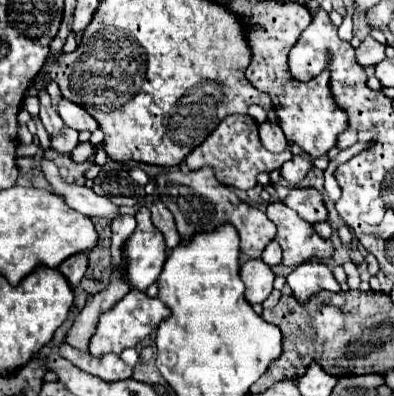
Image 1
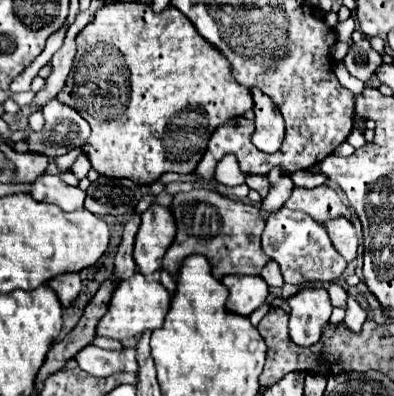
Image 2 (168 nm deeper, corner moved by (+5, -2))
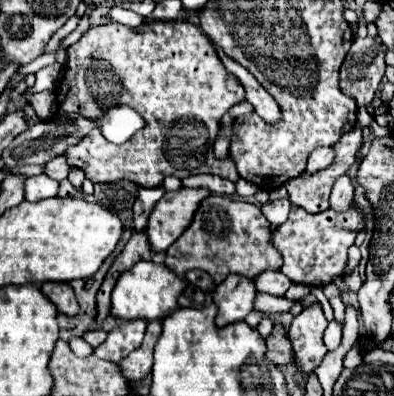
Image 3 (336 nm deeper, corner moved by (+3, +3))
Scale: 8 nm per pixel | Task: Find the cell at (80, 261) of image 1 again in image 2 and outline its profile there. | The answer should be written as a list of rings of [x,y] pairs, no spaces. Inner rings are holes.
[[[57,275],[57,279],[51,279],[47,285],[55,291],[55,295],[59,297],[59,303],[63,307],[69,307],[81,291],[79,275]]]

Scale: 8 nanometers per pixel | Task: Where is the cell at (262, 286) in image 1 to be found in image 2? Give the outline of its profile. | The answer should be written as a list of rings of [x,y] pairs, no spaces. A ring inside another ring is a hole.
[[[227,275],[225,279],[221,279],[221,283],[229,289],[225,309],[235,315],[249,317],[265,303],[269,295],[267,283],[255,275]]]

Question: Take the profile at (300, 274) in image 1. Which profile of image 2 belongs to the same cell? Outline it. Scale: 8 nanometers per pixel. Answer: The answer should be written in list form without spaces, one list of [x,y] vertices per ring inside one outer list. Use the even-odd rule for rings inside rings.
[[[305,287],[297,295],[289,299],[291,307],[291,317],[289,317],[289,337],[293,339],[295,345],[299,347],[311,347],[321,339],[323,327],[327,325],[331,317],[331,303],[329,303],[329,293],[323,287]]]

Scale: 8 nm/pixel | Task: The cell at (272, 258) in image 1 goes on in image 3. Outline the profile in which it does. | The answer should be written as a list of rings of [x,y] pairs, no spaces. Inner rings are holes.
[[[267,270],[267,274],[259,274],[259,278],[255,278],[255,286],[257,286],[257,292],[285,296],[287,288],[291,286],[291,280],[287,280],[281,270],[275,270],[275,272]]]

